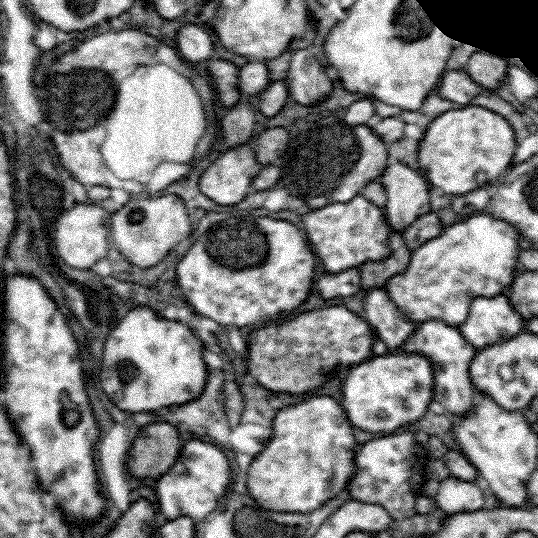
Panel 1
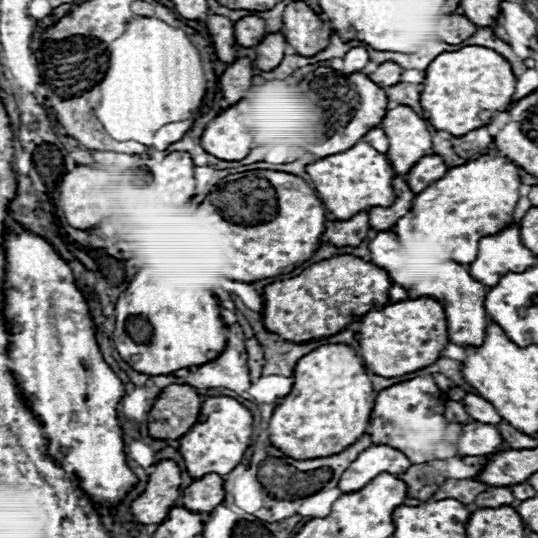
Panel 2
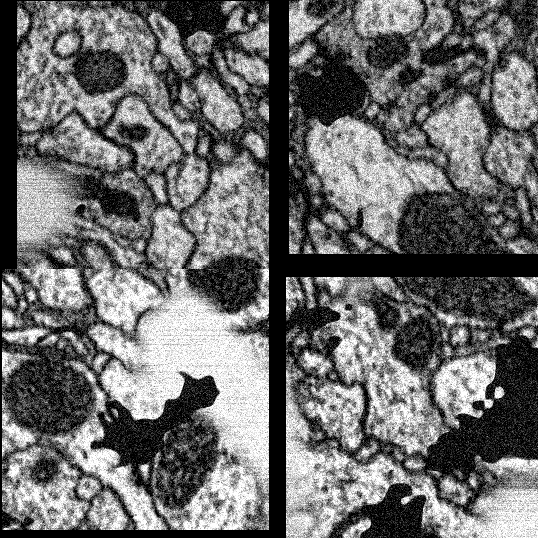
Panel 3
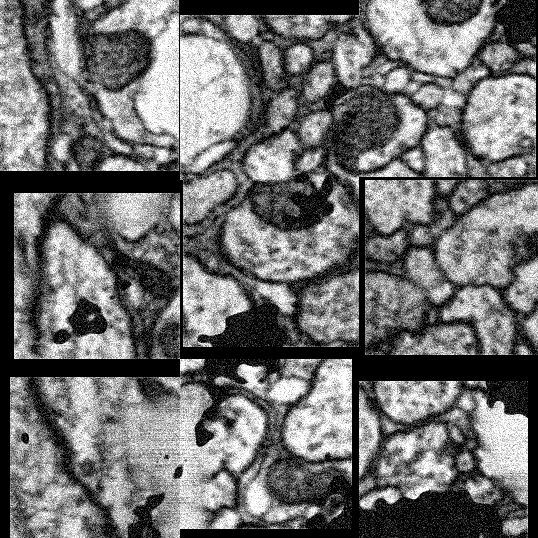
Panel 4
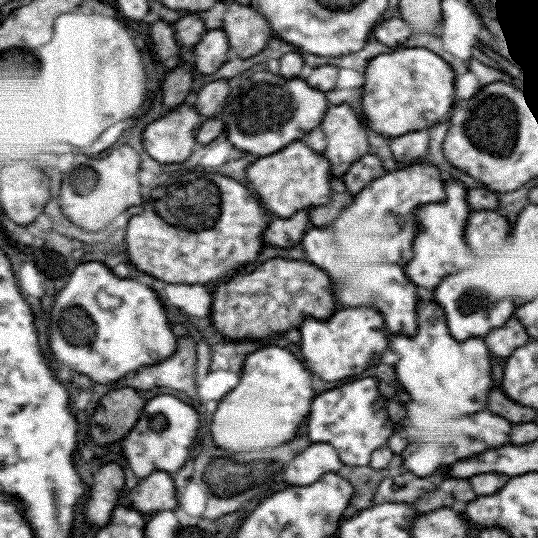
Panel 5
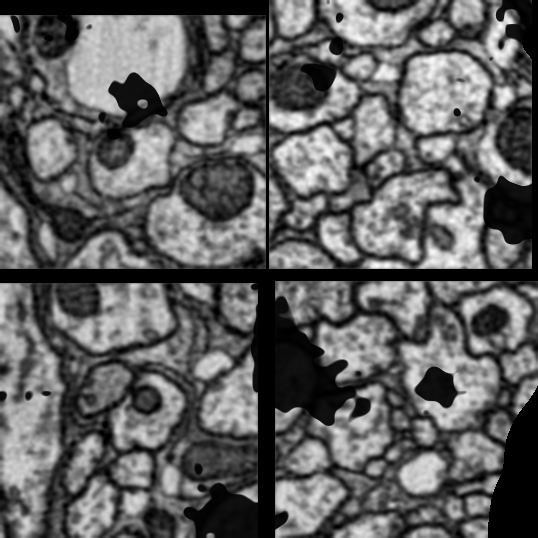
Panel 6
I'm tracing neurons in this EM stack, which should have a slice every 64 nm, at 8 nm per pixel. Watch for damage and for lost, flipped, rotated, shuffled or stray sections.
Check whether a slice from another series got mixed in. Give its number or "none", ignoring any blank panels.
3

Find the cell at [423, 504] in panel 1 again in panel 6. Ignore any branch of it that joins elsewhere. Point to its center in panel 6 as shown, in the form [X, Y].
[375, 469]

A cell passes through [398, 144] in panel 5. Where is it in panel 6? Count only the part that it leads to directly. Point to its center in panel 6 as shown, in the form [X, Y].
[434, 150]

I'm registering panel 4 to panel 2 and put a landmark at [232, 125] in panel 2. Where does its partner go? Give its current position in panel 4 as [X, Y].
[273, 151]

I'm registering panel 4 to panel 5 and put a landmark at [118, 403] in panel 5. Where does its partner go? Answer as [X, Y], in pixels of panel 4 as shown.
[193, 399]

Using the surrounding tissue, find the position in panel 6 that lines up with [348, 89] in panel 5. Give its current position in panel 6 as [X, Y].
[384, 82]

